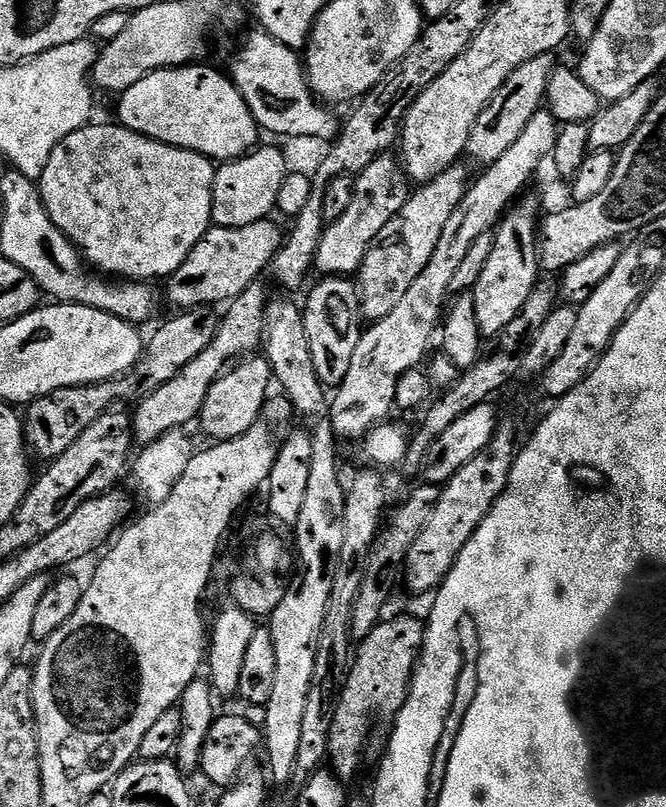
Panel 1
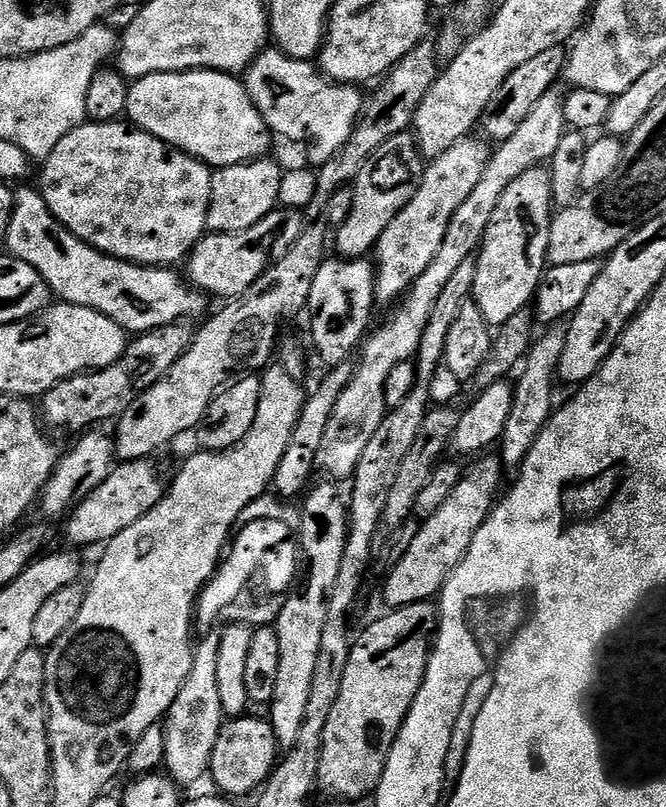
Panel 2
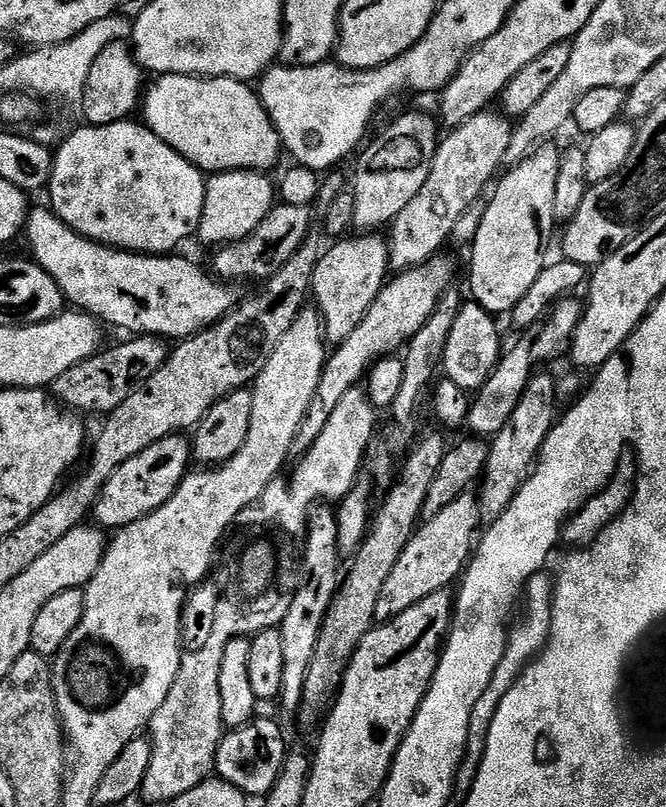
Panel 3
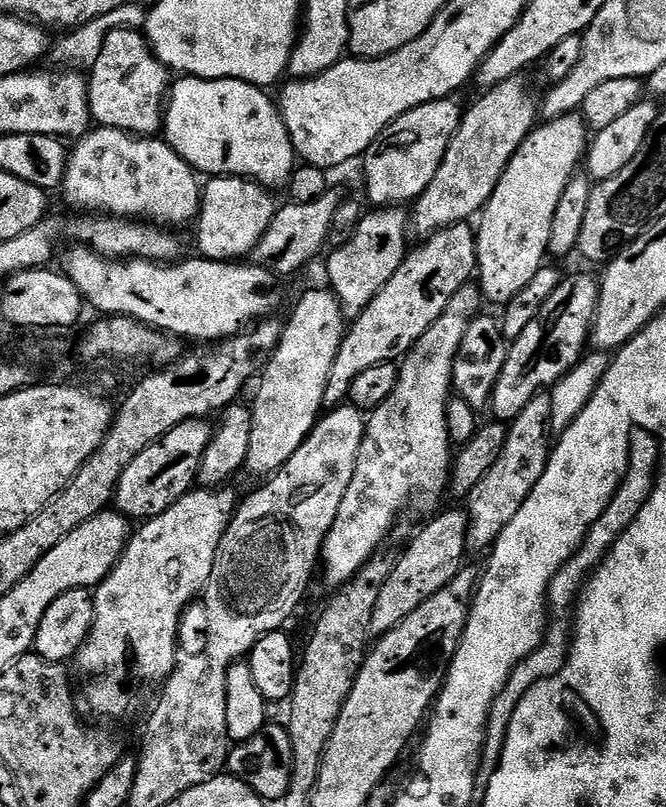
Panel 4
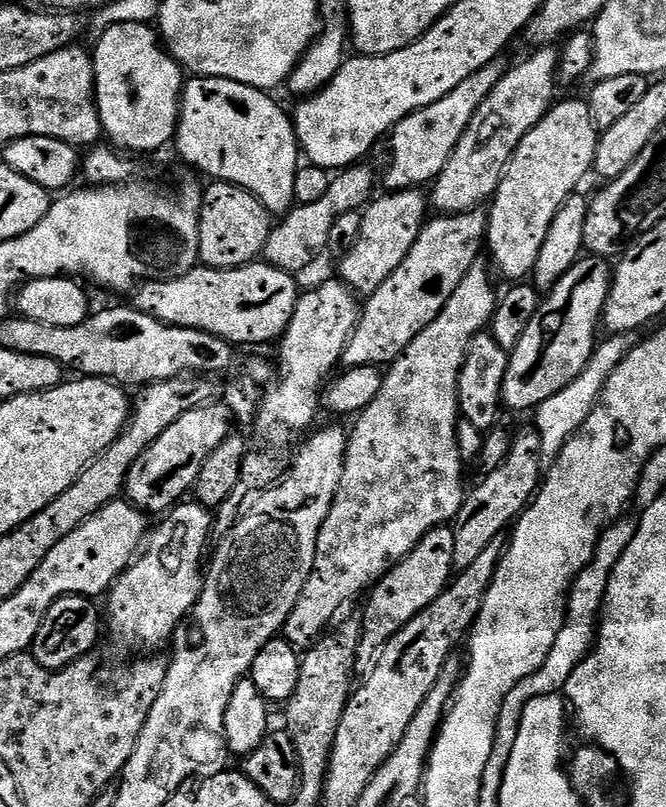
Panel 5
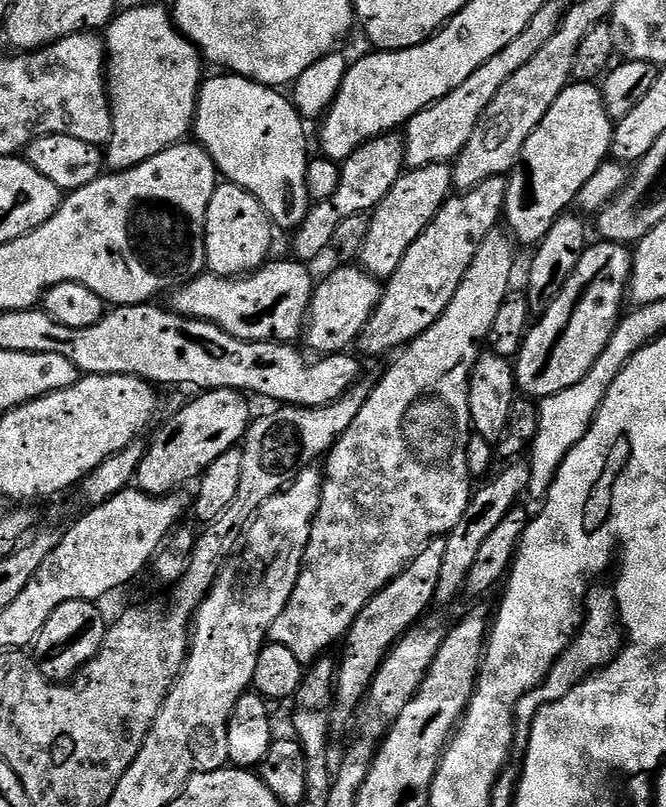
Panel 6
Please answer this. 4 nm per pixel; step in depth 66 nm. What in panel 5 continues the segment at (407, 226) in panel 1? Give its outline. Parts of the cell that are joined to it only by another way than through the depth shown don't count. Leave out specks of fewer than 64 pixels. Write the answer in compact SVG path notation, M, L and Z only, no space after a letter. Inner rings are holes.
M540 46L533 52L536 52L533 56L505 71L498 86L490 90L486 102L478 106L470 126L466 126L466 134L462 134L454 154L450 154L450 162L446 162L431 185L430 204L437 213L468 212L483 205L480 203L484 199L485 203L495 196L500 177L504 175L518 142L522 142L522 138L526 138L530 129L553 107L557 99L560 53L552 46Z

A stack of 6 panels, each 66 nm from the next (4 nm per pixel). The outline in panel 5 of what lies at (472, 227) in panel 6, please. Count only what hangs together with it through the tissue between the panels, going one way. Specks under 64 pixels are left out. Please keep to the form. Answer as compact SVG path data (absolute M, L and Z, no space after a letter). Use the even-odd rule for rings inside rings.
M487 211L440 214L435 218L429 219L420 229L402 266L363 301L360 320L344 348L344 368L363 364L390 366L404 353L406 346L438 318L446 302L450 302L450 294L454 294L462 278L466 278L466 270L481 259L480 251L485 251L488 235Z

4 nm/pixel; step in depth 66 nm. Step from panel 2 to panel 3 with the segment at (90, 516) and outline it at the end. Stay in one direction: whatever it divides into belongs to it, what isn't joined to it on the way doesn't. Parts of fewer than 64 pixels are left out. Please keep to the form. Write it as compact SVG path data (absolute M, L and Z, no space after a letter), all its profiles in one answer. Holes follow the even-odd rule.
M187 435L167 436L154 442L154 446L146 446L142 454L134 454L130 462L118 466L110 482L106 482L102 494L96 500L95 523L104 530L123 530L143 516L157 512L162 505L170 502L170 498L178 490L193 464L194 448Z

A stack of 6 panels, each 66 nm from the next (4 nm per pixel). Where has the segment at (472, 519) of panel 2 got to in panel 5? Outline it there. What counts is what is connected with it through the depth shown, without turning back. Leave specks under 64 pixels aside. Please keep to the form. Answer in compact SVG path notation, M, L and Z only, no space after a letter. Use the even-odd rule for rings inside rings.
M435 528L422 538L422 542L418 542L418 546L414 546L414 550L410 550L410 554L406 554L406 558L402 558L372 585L363 601L364 616L359 617L360 645L356 651L356 666L361 673L371 672L376 657L380 649L386 646L386 642L390 642L390 638L394 638L394 634L398 634L398 630L402 630L406 622L426 610L426 606L430 606L430 602L434 602L434 598L444 592L454 576L453 562L452 528Z

